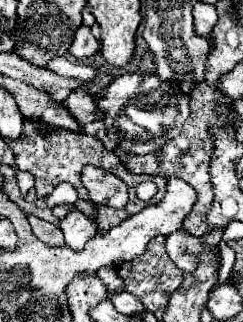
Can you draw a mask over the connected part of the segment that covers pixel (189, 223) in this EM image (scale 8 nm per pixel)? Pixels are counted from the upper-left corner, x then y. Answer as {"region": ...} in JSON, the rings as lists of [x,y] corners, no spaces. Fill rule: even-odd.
{"region":[[[199,83],[193,91],[191,91],[191,115],[189,119],[183,123],[183,131],[167,141],[159,151],[147,153],[147,155],[131,155],[129,161],[125,161],[127,169],[131,169],[133,173],[149,173],[149,175],[161,175],[165,179],[169,177],[181,177],[185,183],[189,183],[195,191],[197,191],[197,203],[193,207],[193,211],[185,217],[183,221],[183,229],[189,231],[195,237],[201,237],[207,233],[209,225],[207,225],[207,211],[213,203],[213,187],[211,187],[211,175],[209,175],[209,157],[213,151],[213,135],[211,135],[211,125],[215,121],[215,107],[221,101],[221,91],[217,91],[215,87],[211,87],[209,83]]]}

